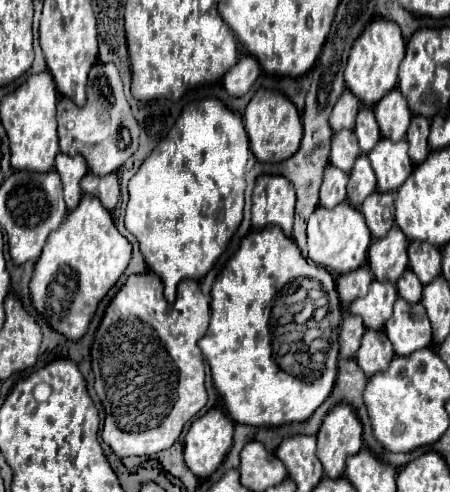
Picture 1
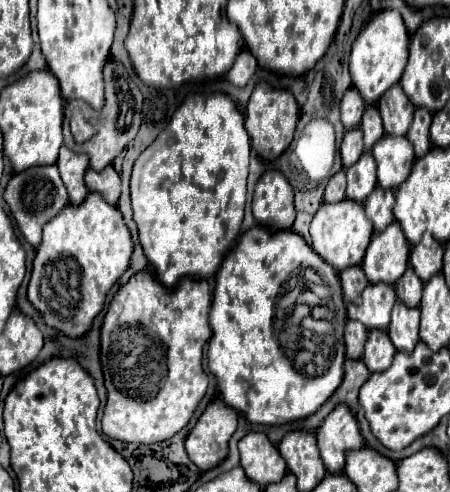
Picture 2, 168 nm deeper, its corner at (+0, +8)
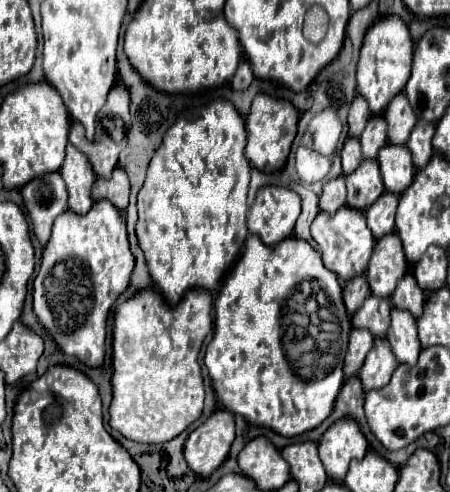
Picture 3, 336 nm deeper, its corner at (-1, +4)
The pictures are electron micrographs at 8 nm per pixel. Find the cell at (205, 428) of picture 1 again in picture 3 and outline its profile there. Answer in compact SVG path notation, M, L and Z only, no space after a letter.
M215 410L197 426L185 442L185 460L199 476L211 476L227 458L235 438L235 418L227 410Z

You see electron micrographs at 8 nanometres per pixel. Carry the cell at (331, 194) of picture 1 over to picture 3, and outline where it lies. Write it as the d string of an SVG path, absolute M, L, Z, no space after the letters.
M339 176L335 180L325 182L323 192L319 196L319 208L323 212L337 212L341 206L345 206L345 196L347 196L347 188L345 188L345 176Z

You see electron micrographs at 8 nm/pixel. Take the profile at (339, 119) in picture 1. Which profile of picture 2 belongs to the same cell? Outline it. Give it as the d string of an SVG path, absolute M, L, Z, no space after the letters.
M348 88L348 92L340 102L340 120L346 130L356 128L360 124L360 116L364 114L364 108L366 108L366 102L362 100L360 92L356 88Z

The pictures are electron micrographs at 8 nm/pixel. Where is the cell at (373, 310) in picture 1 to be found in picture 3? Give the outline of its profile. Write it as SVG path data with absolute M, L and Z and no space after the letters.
M369 296L365 304L353 314L351 324L353 328L365 328L373 332L375 338L381 338L387 334L389 314L391 314L391 302L387 298Z

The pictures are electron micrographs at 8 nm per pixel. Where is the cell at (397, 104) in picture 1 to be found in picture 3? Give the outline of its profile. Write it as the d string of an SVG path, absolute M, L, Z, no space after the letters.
M397 94L385 110L387 120L387 136L391 144L405 144L409 140L409 132L413 130L417 116L405 98L405 94Z

